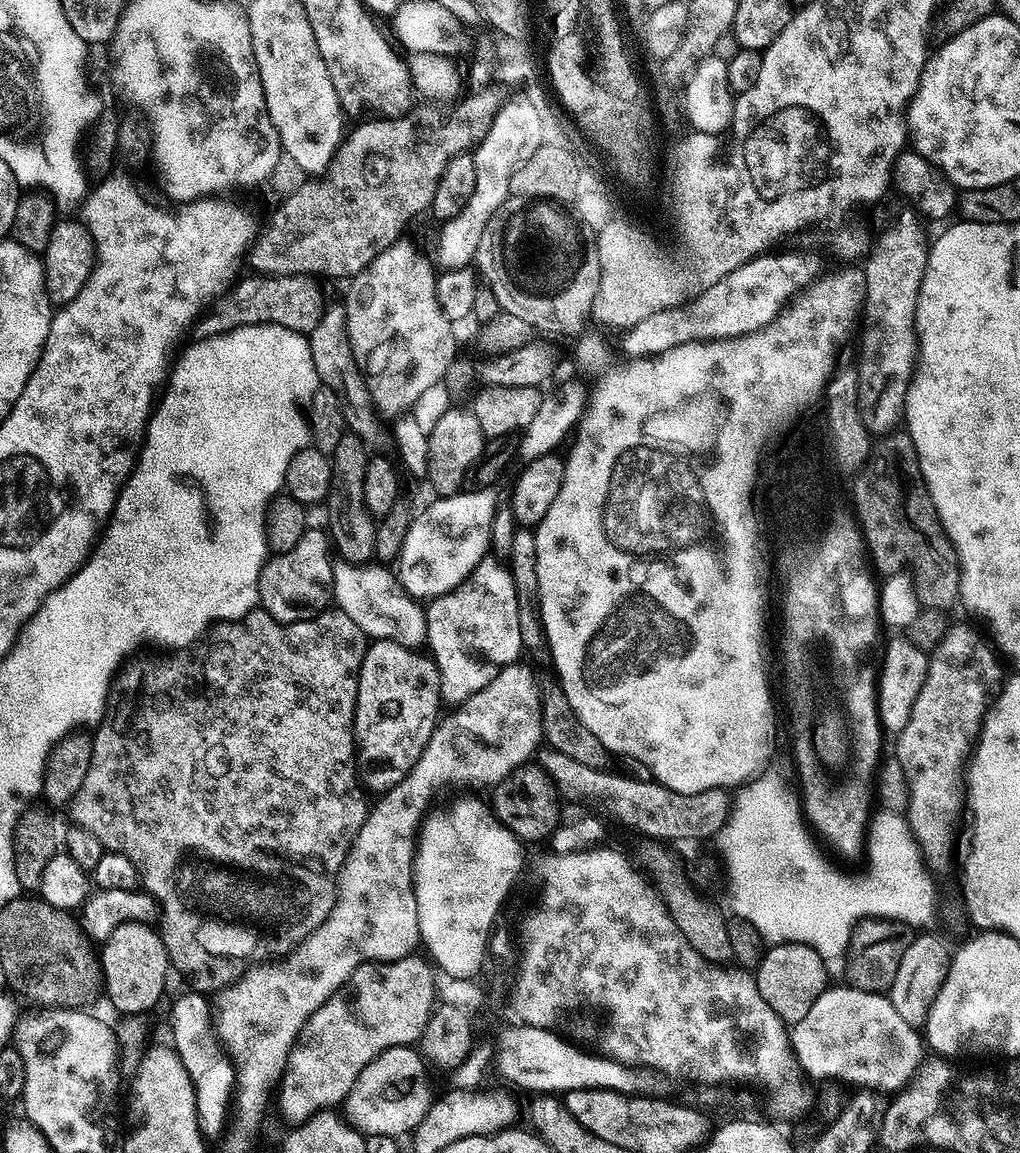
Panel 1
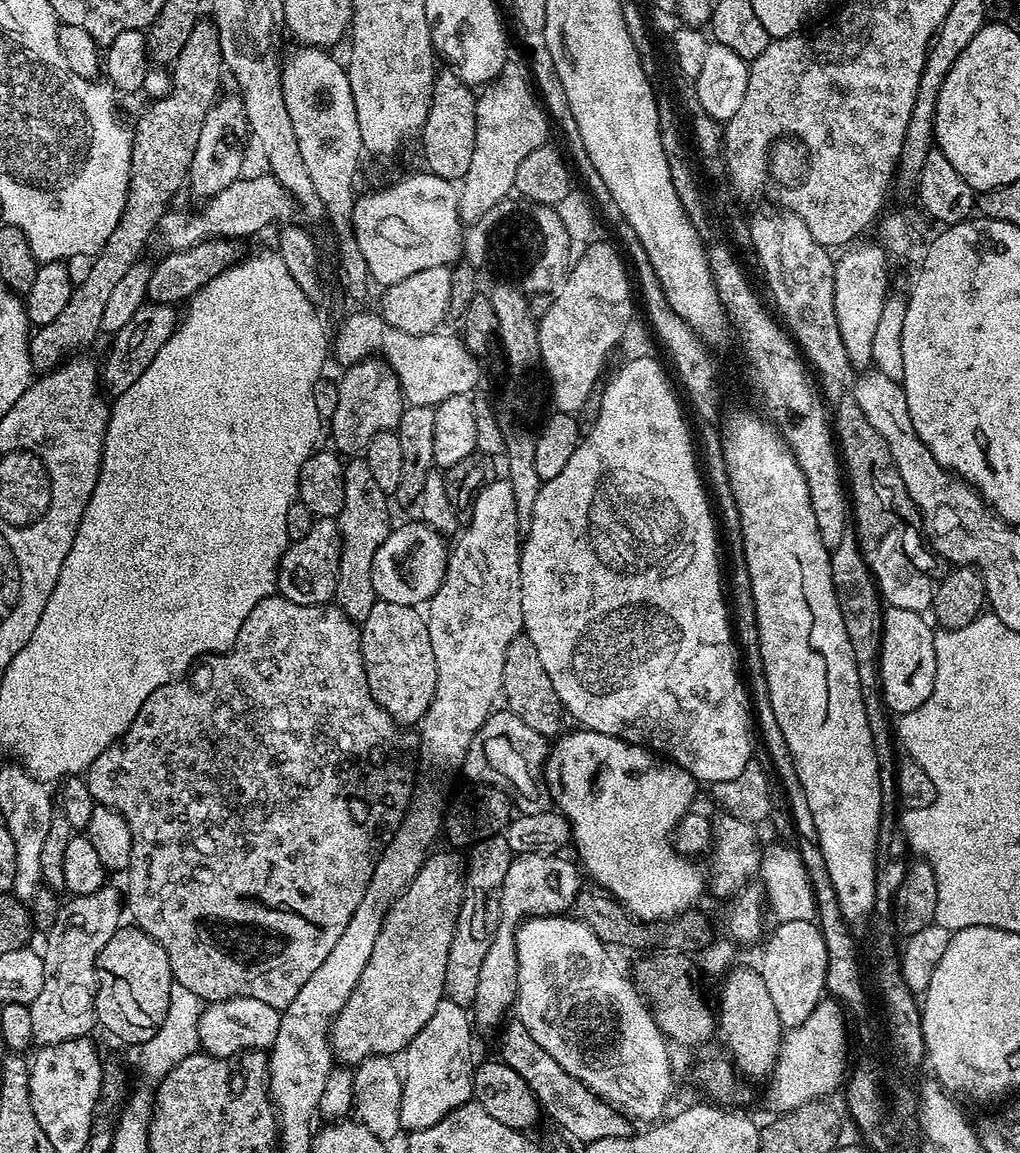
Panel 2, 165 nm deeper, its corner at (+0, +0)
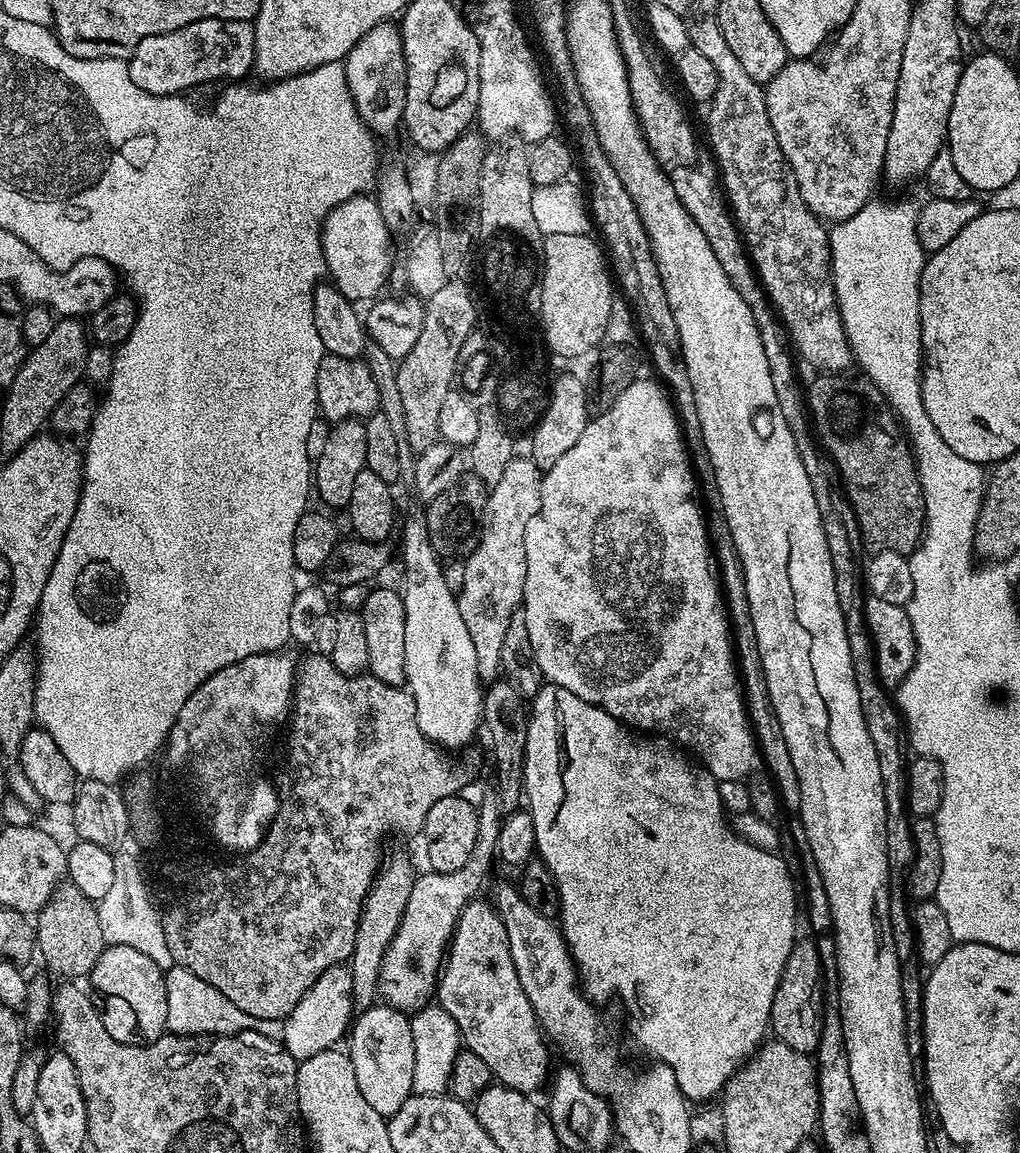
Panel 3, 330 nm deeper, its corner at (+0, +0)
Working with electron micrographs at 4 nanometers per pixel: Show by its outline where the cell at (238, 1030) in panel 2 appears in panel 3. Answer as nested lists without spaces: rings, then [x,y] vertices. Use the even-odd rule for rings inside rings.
[[[332,965],[312,983],[303,995],[302,1002],[282,1022],[281,1041],[287,1052],[301,1062],[321,1051],[333,1049],[338,1044],[336,1042],[347,1035],[353,1016],[352,987],[348,969],[343,965]]]

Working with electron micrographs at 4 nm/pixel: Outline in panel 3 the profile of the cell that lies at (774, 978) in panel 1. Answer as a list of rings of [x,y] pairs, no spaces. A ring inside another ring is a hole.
[[[797,939],[796,944],[790,950],[790,958],[786,958],[786,966],[782,970],[782,978],[778,982],[778,990],[774,994],[770,1025],[775,1039],[782,1041],[786,1046],[790,1046],[790,1050],[809,1054],[815,1053],[820,1041],[820,1025],[822,1023],[822,1012],[818,1007],[816,988],[818,992],[821,984],[820,951],[816,949],[815,943],[811,939]]]

